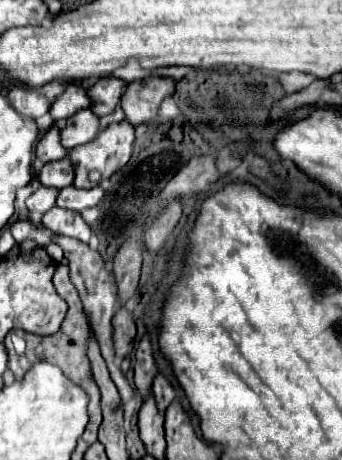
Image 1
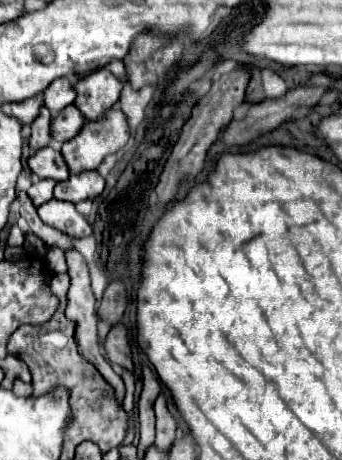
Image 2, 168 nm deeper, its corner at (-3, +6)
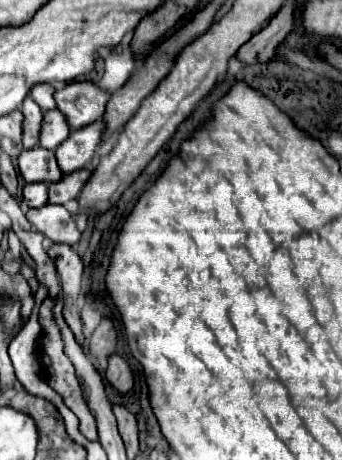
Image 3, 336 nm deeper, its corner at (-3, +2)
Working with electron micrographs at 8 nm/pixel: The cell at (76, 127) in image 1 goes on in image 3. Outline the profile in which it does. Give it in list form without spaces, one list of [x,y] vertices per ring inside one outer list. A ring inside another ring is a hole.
[[[60,110],[44,112],[42,132],[40,132],[40,146],[46,150],[56,150],[70,134],[70,126]]]

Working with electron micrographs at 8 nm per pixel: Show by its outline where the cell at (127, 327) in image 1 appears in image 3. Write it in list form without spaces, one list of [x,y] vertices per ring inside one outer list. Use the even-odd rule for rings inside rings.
[[[112,354],[108,358],[108,368],[106,368],[106,378],[108,382],[118,388],[122,394],[128,392],[132,388],[132,370],[128,366],[128,362],[124,358],[120,358],[118,354]]]

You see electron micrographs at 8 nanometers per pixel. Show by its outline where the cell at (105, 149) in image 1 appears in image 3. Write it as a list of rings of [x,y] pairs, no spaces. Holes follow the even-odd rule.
[[[98,120],[94,124],[70,132],[70,136],[56,148],[56,160],[64,174],[84,168],[94,158],[94,152],[102,142],[104,130],[106,122]]]

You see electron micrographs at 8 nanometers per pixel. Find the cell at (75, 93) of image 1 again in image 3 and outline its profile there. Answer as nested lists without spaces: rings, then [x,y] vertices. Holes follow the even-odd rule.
[[[36,84],[34,90],[30,92],[30,96],[36,100],[36,104],[42,110],[54,110],[56,108],[56,100],[54,100],[54,86],[52,84]]]

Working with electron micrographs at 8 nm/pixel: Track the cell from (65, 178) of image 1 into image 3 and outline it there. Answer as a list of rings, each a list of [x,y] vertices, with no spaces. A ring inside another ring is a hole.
[[[40,146],[32,150],[24,150],[18,156],[18,168],[26,182],[52,184],[52,182],[62,180],[62,170],[56,164],[54,152]]]

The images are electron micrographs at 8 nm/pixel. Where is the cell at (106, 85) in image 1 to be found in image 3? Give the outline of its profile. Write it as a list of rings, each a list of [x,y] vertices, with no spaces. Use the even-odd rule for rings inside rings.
[[[82,80],[66,84],[62,90],[54,94],[54,98],[58,110],[64,112],[70,128],[82,128],[104,116],[110,92],[102,90],[98,84],[90,80]]]

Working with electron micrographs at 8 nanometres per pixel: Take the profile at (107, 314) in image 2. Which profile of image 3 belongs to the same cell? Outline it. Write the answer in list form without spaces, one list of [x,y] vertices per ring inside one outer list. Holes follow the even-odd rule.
[[[104,316],[102,322],[98,324],[98,328],[94,330],[92,340],[90,340],[92,356],[94,358],[102,358],[102,356],[108,358],[116,348],[116,338],[118,338],[118,334],[116,334],[116,328],[114,328],[112,320],[108,316]]]

